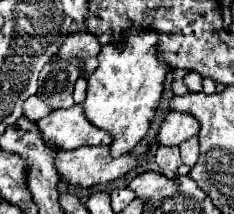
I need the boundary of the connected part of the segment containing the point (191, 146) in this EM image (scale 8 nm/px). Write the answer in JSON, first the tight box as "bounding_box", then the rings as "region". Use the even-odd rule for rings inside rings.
{"bounding_box":[180,137,200,167],"region":[[[196,137],[186,139],[186,141],[180,145],[180,153],[182,153],[184,165],[194,167],[196,161],[198,161],[198,153],[200,153],[200,149],[198,149],[198,139],[196,139]]]}

